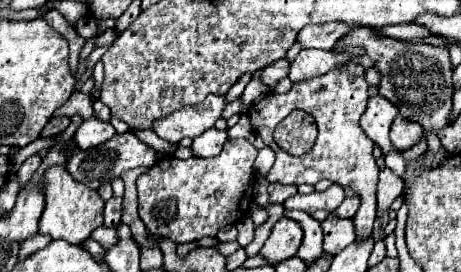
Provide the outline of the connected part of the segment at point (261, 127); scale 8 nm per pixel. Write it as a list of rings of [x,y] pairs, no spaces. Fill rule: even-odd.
[[[349,62],[349,64],[343,64],[341,68],[335,68],[323,76],[295,82],[287,94],[269,92],[259,102],[255,102],[249,110],[253,130],[277,154],[275,164],[273,164],[271,172],[267,174],[269,182],[283,182],[283,184],[299,186],[299,184],[317,184],[319,180],[331,180],[345,188],[357,190],[357,194],[361,198],[361,206],[353,218],[353,224],[355,224],[359,242],[367,240],[373,232],[373,222],[375,222],[375,214],[377,214],[375,192],[377,192],[377,174],[379,174],[379,168],[373,158],[373,142],[365,136],[365,132],[359,126],[359,118],[365,112],[367,98],[369,98],[369,94],[367,94],[369,84],[365,82],[363,72],[365,72],[365,68],[361,64]],[[293,110],[303,110],[303,112],[311,114],[319,128],[315,146],[301,156],[293,156],[293,154],[281,150],[273,140],[273,128],[285,116],[289,116],[289,112],[293,112]]]

